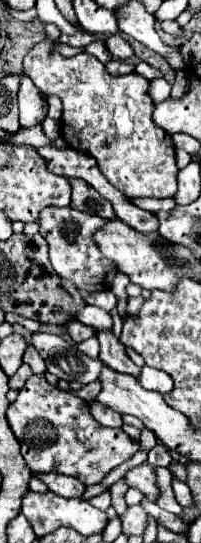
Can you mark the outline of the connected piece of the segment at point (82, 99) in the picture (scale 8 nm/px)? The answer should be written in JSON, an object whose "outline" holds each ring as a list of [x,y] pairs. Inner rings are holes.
{"outline":[[[53,40],[39,42],[23,60],[23,72],[33,80],[33,84],[47,96],[57,96],[63,102],[63,116],[61,116],[61,132],[67,144],[73,150],[91,154],[103,176],[121,190],[127,198],[169,198],[175,196],[177,190],[177,164],[175,164],[175,148],[171,136],[167,136],[159,126],[151,120],[153,102],[147,94],[149,80],[131,72],[125,76],[111,76],[103,68],[103,64],[87,54],[81,52],[73,58],[65,58],[51,50]]]}

